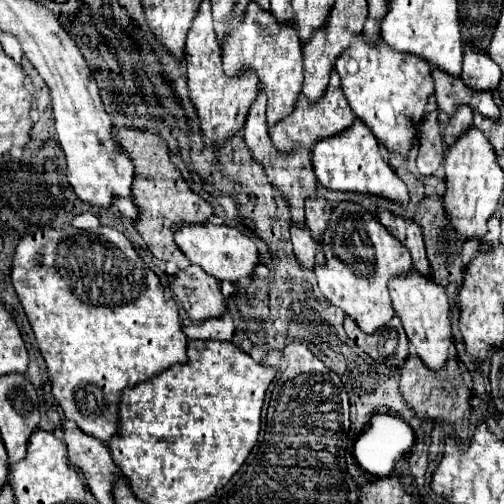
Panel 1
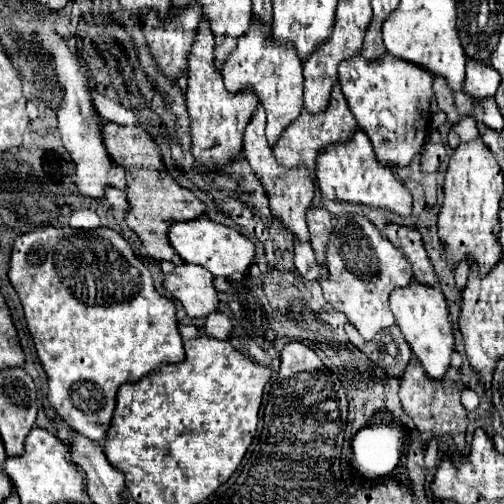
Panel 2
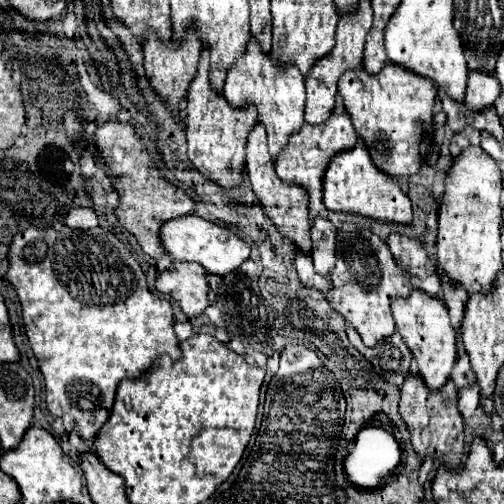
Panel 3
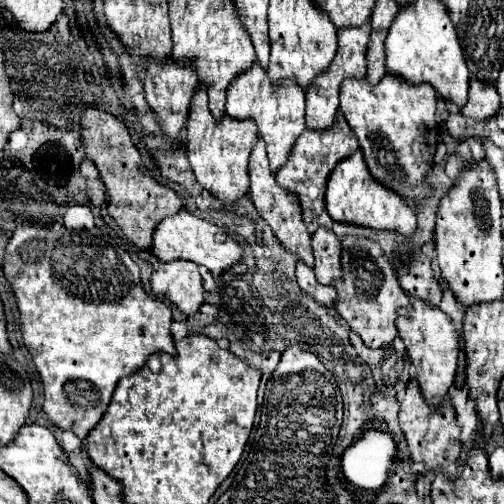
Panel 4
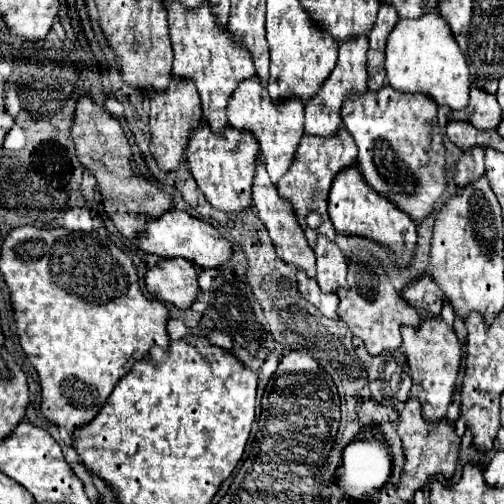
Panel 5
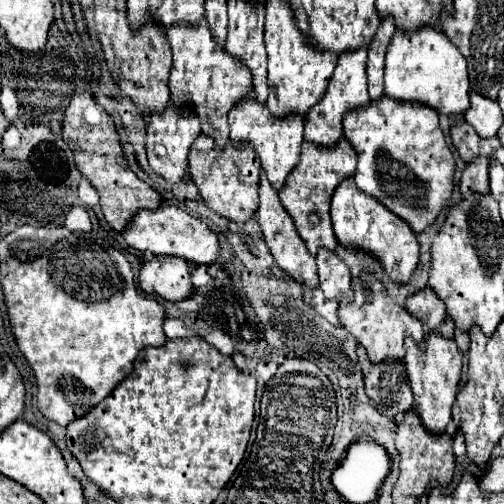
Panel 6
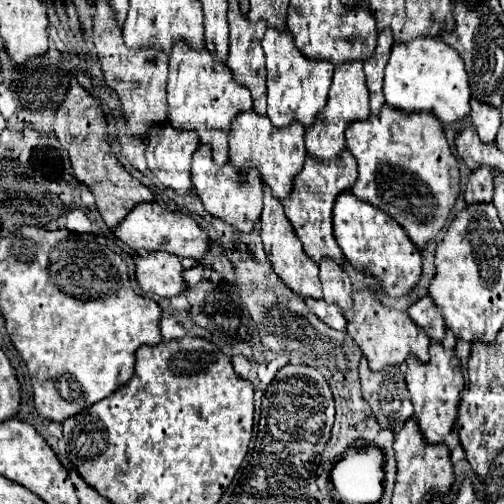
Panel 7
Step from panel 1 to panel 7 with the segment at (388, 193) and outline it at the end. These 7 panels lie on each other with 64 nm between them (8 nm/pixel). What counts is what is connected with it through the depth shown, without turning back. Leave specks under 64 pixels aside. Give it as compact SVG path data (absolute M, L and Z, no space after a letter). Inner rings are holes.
M352 190L342 192L336 198L334 236L344 256L358 270L376 276L390 296L408 294L416 286L422 270L422 258L418 248L408 240L408 236L404 236L404 228L400 228L400 224L392 220L392 216L380 212L380 208L372 208L372 204L364 200L358 200Z

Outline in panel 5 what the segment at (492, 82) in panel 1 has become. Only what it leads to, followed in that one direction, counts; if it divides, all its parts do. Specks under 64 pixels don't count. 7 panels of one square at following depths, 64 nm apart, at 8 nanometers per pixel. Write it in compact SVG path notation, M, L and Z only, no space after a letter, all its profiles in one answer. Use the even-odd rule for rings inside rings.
M478 86L470 88L468 108L462 108L462 110L456 110L450 114L450 118L468 120L476 128L482 128L482 130L496 128L500 124L500 116L502 116L502 110L500 110L496 96L480 90Z

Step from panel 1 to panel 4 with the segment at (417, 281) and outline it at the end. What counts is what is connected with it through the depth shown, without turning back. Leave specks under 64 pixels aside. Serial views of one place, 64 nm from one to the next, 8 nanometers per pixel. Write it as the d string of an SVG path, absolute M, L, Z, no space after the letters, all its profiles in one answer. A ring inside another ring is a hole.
M412 300L412 308L400 308L398 312L398 334L406 344L408 356L412 364L416 366L416 380L422 388L424 398L428 404L438 406L444 396L448 394L448 388L454 382L456 366L458 366L458 350L460 350L460 336L454 330L450 318L436 306L424 304L424 300Z

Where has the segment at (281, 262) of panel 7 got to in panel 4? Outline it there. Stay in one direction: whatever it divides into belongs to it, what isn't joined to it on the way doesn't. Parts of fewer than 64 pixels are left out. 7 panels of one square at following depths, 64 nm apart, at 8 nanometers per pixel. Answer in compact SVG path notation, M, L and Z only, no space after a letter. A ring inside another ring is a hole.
M258 136L258 142L256 142L256 148L252 150L252 160L250 160L248 172L250 172L250 194L252 194L254 206L260 212L260 216L270 224L272 232L276 234L276 238L288 250L292 250L308 266L314 266L310 234L308 234L308 228L306 228L304 218L302 218L302 212L300 212L300 200L296 200L296 196L292 196L292 192L280 192L280 186L276 184L274 174L268 168L268 156L264 152L264 140L260 140L260 136Z

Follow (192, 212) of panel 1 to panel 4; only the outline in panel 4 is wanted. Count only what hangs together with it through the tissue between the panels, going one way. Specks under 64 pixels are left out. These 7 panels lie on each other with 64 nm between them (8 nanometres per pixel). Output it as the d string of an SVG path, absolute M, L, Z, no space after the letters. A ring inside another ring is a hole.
M88 108L82 112L82 142L84 142L84 148L86 148L86 156L96 164L96 168L100 170L100 176L102 176L102 182L106 186L106 192L108 192L108 212L110 216L118 222L118 226L124 230L124 234L144 252L150 252L152 250L152 234L156 230L156 226L166 218L166 216L172 216L176 214L178 210L184 208L184 200L168 186L160 184L158 180L154 180L154 176L150 172L142 172L138 168L138 164L142 162L142 154L140 150L132 144L132 138L130 138L130 132L126 128L126 124L118 118L114 118L112 114L106 114L106 112L100 112L100 110L94 110L94 108Z

